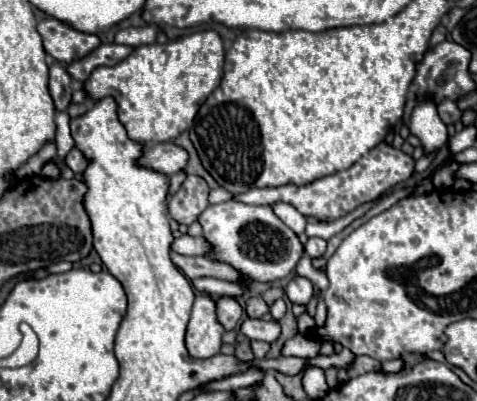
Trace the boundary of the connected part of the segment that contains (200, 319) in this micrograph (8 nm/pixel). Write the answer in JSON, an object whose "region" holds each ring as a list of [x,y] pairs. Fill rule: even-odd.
{"region":[[[202,295],[196,297],[186,329],[186,349],[194,359],[210,359],[220,353],[222,325],[216,319],[216,303]]]}

